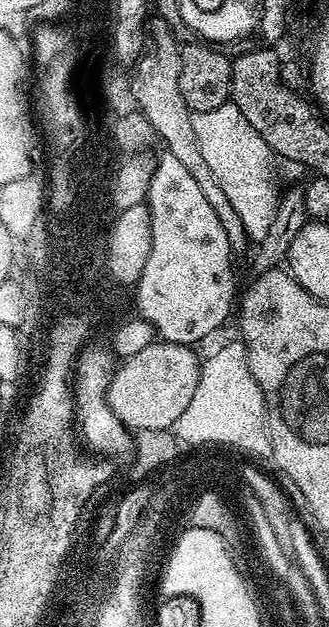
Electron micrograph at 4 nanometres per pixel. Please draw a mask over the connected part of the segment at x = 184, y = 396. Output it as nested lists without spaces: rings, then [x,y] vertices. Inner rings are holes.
[[[156,340],[149,344],[149,348],[141,348],[137,356],[129,356],[118,363],[108,388],[107,402],[124,425],[135,432],[157,432],[165,429],[168,431],[174,427],[182,413],[189,408],[189,403],[197,390],[197,380],[200,379],[201,358],[193,351],[191,346]]]

